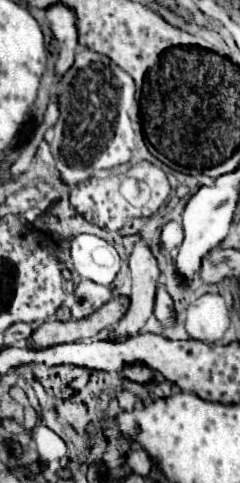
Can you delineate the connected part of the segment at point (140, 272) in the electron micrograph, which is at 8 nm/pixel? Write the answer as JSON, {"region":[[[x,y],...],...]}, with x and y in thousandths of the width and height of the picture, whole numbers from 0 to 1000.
{"region":[[[588,497],[563,505],[538,534],[538,559],[554,571],[546,629],[529,650],[504,658],[496,679],[446,700],[521,700],[521,692],[571,692],[604,675],[613,658],[638,650],[646,596],[671,563],[613,501]]]}

